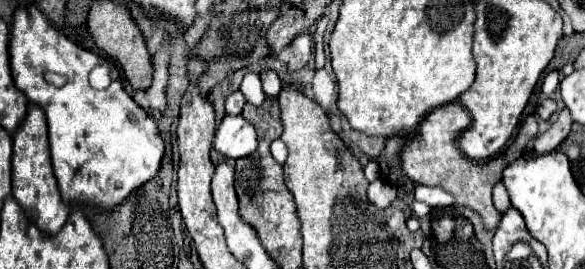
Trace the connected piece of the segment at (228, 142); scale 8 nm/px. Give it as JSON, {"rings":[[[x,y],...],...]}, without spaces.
{"rings":[[[225,115],[217,127],[213,147],[229,159],[241,159],[257,149],[257,133],[253,125],[247,123],[241,115]]]}

